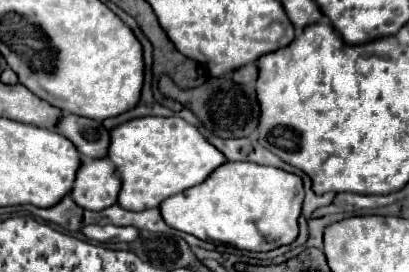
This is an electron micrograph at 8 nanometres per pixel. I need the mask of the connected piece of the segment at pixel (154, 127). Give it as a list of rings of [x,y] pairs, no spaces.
[[[141,116],[111,128],[111,146],[107,158],[115,166],[121,180],[117,204],[123,210],[159,208],[159,204],[195,184],[201,184],[217,166],[227,162],[223,154],[211,146],[195,126],[179,116]]]

